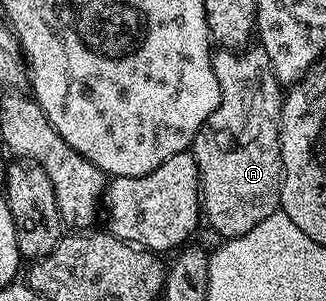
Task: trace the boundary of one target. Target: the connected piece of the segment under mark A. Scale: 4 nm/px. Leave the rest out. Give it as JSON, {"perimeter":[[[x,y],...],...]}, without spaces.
{"perimeter":[[[249,46],[243,50],[220,50],[212,57],[214,74],[220,87],[220,101],[202,126],[191,146],[200,171],[202,216],[220,238],[231,238],[254,230],[258,222],[270,218],[280,208],[280,106],[282,85],[268,66],[266,50]]]}

